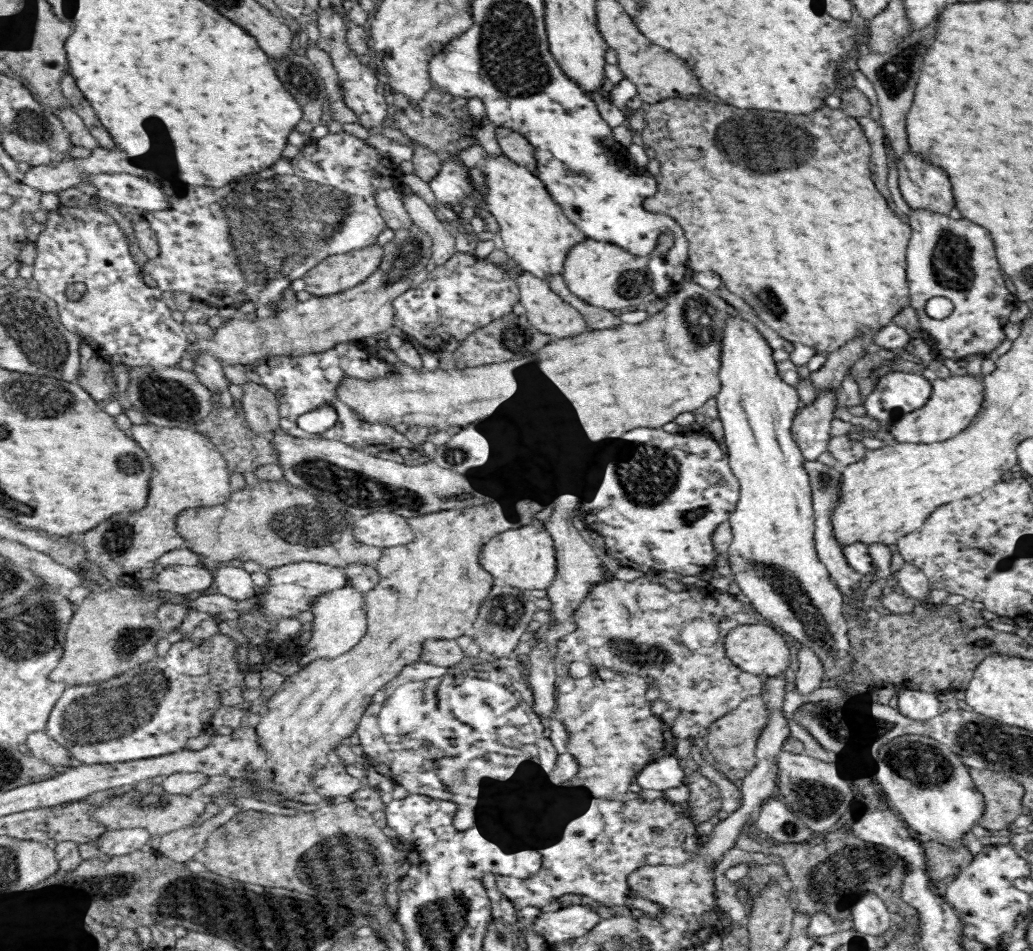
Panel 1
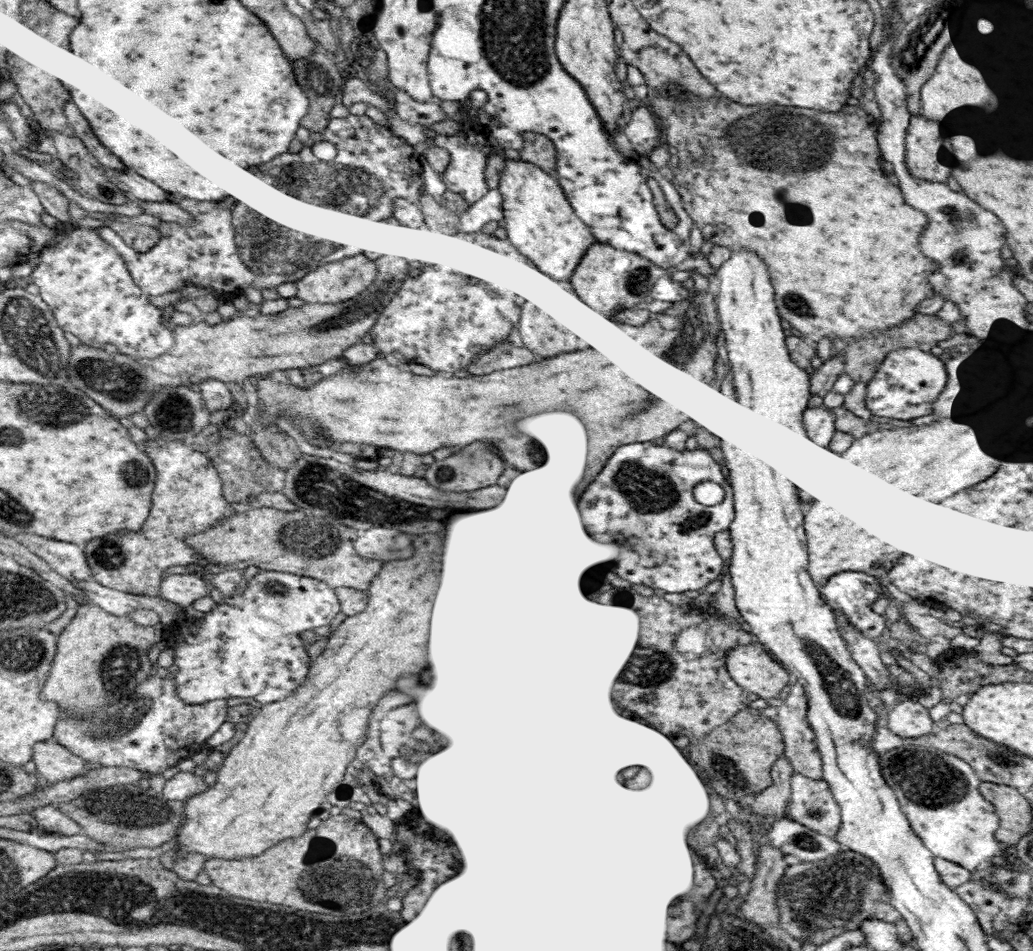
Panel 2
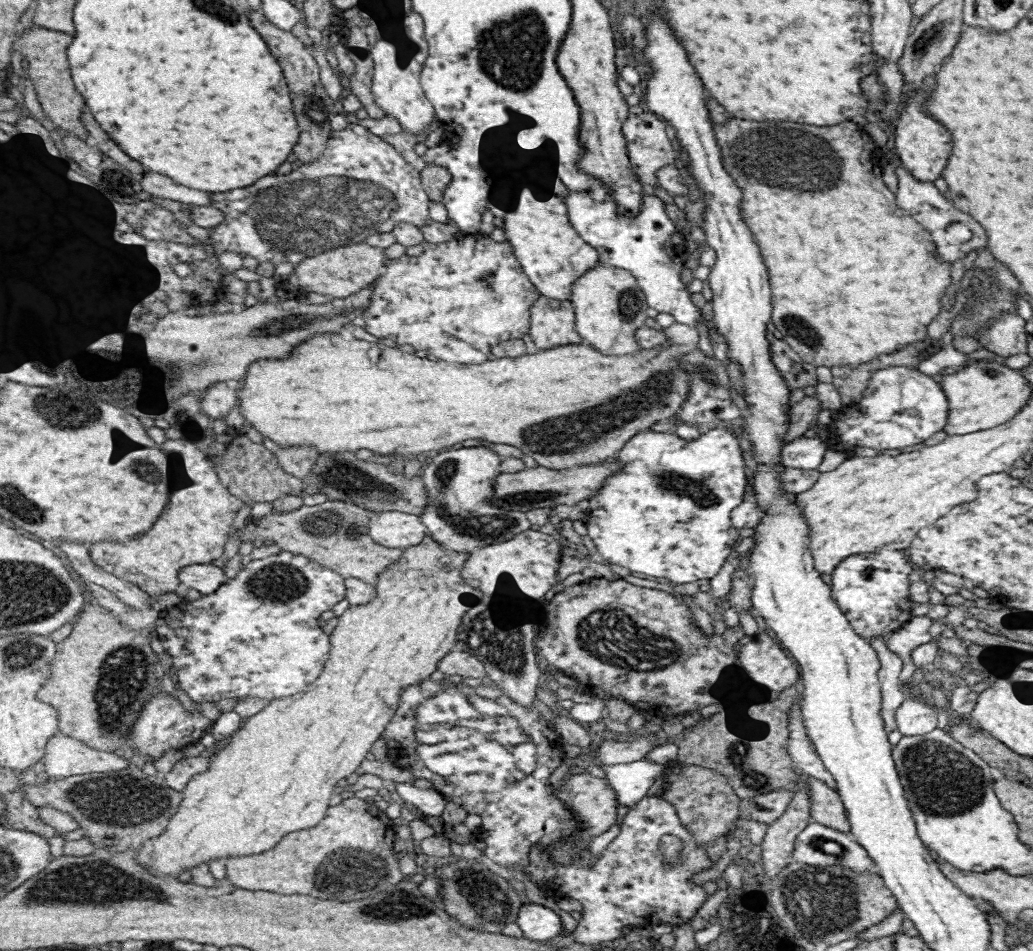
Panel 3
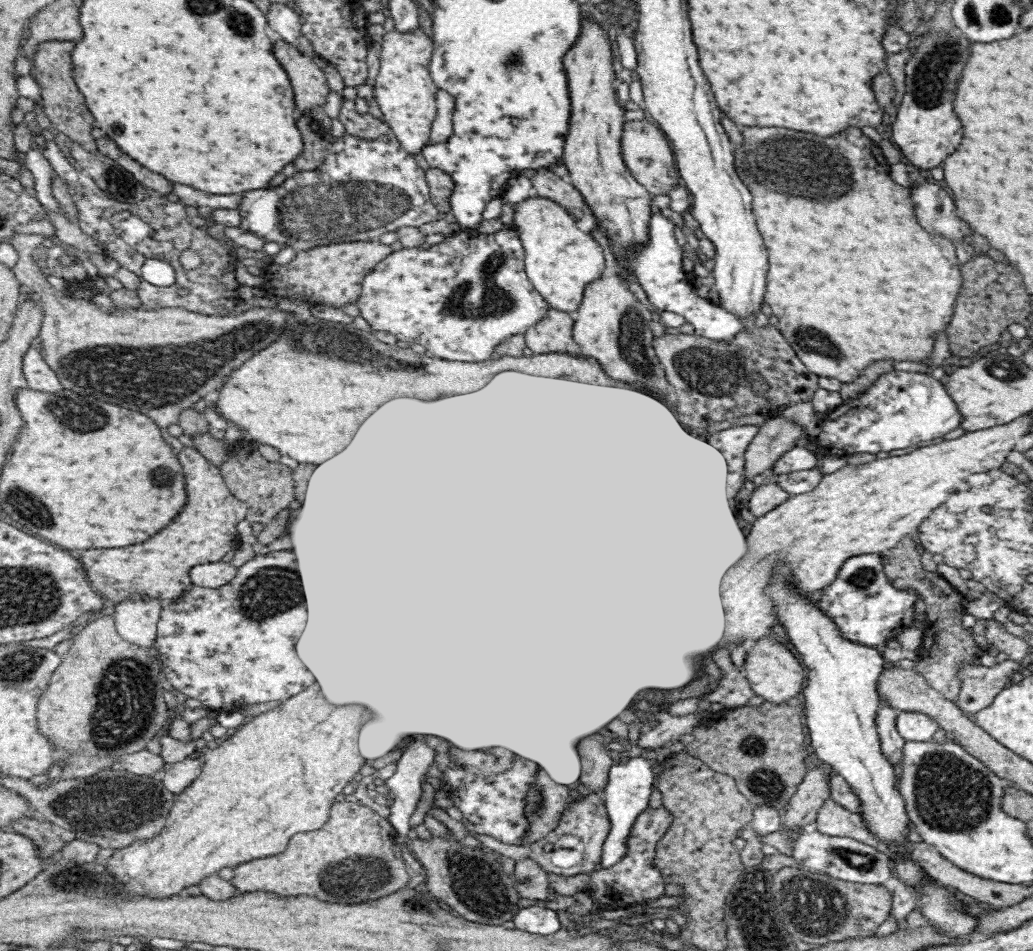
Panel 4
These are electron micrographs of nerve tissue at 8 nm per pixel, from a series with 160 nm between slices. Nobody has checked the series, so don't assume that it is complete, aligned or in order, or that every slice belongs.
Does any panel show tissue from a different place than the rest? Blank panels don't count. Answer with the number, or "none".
none

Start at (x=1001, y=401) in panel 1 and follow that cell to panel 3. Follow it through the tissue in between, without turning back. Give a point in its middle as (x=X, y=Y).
(x=876, y=504)

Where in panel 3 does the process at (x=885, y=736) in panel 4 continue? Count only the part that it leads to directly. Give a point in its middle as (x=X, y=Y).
(x=892, y=691)

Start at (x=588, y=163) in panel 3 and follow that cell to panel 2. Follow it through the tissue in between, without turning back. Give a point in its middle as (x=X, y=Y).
(x=584, y=38)

